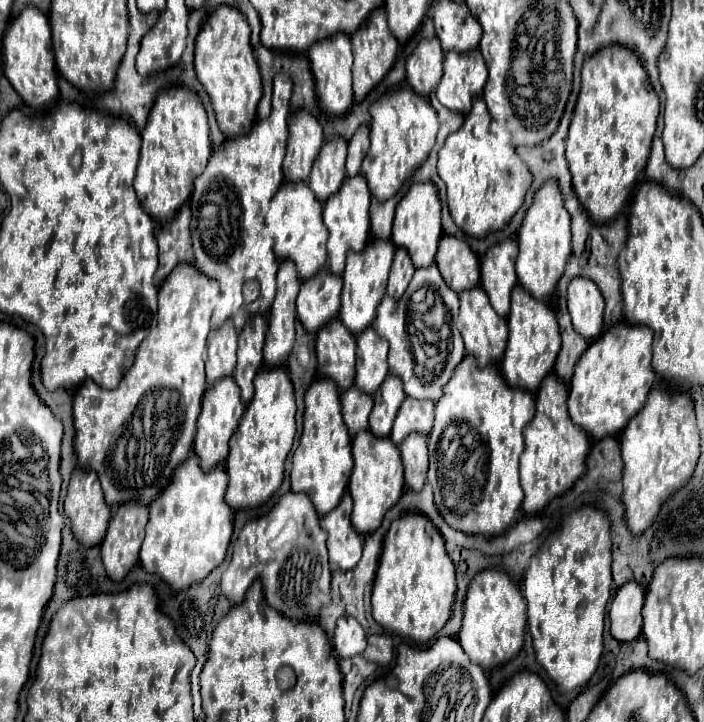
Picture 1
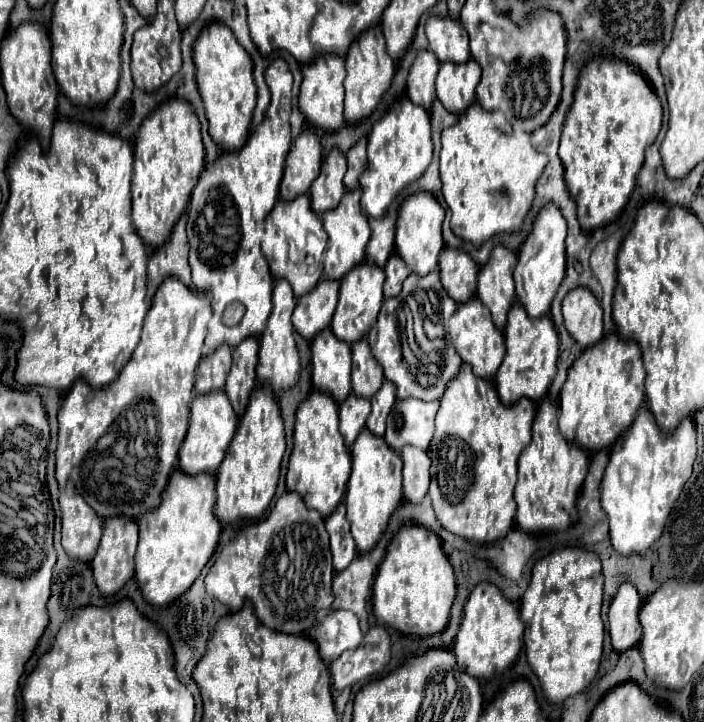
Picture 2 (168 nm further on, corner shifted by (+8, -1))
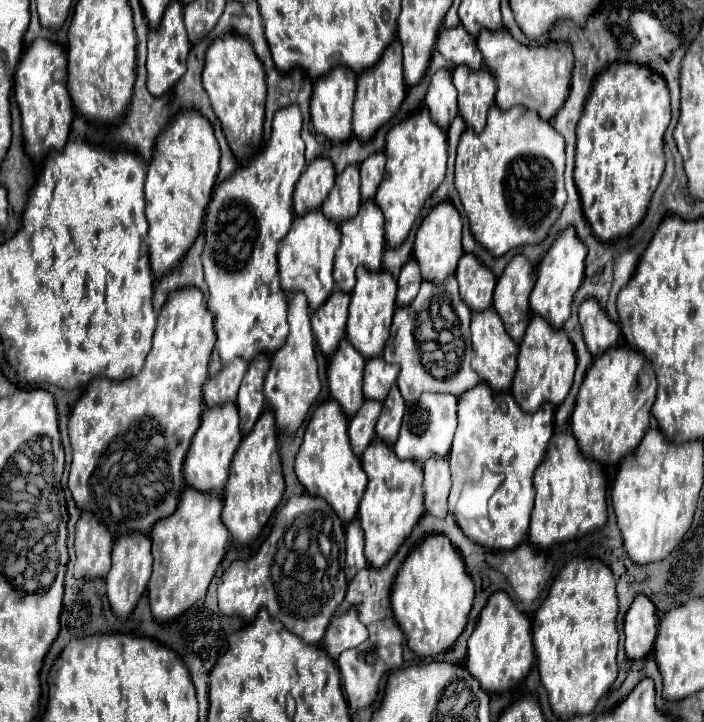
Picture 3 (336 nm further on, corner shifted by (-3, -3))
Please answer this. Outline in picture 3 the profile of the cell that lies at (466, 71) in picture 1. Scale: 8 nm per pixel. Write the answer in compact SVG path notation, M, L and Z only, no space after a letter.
M467 66L453 68L453 84L457 88L459 114L473 130L483 130L487 120L487 110L495 98L495 78L487 70L469 70Z

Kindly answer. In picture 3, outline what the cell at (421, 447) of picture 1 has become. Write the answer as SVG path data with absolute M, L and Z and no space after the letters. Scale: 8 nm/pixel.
M431 458L423 464L425 472L425 510L431 516L443 518L449 514L447 498L451 490L451 470L447 458Z

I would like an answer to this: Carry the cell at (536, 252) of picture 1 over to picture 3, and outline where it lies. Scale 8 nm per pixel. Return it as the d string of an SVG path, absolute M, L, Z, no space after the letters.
M567 228L559 234L559 238L553 242L553 246L547 250L547 254L539 264L537 282L529 296L529 302L531 310L543 316L551 324L551 328L563 328L565 320L571 316L573 296L585 278L585 256L587 256L585 244L577 238L573 228Z

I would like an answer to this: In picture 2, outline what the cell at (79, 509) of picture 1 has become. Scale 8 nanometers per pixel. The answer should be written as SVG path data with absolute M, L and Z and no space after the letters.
M69 481L58 498L62 513L62 546L70 558L90 562L102 538L102 518L74 492L74 485Z

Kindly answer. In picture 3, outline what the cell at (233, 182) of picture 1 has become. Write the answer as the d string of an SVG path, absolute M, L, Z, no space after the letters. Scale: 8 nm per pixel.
M295 104L281 108L273 120L273 132L261 154L253 156L245 166L237 168L225 182L221 182L207 208L205 216L205 250L203 268L209 284L207 308L215 316L217 350L223 364L233 358L251 362L257 354L273 354L283 346L287 338L287 294L279 286L277 272L277 248L283 234L289 232L293 212L293 188L305 168L305 144L301 140L301 112Z

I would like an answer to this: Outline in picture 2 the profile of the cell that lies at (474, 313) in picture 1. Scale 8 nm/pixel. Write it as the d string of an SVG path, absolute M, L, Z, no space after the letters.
M478 298L458 304L454 316L450 318L450 338L452 338L456 352L460 354L462 362L470 364L472 372L478 378L490 380L496 374L496 370L504 358L504 336L498 332L498 328L494 326L494 322L490 318L490 312L482 306L482 302Z

